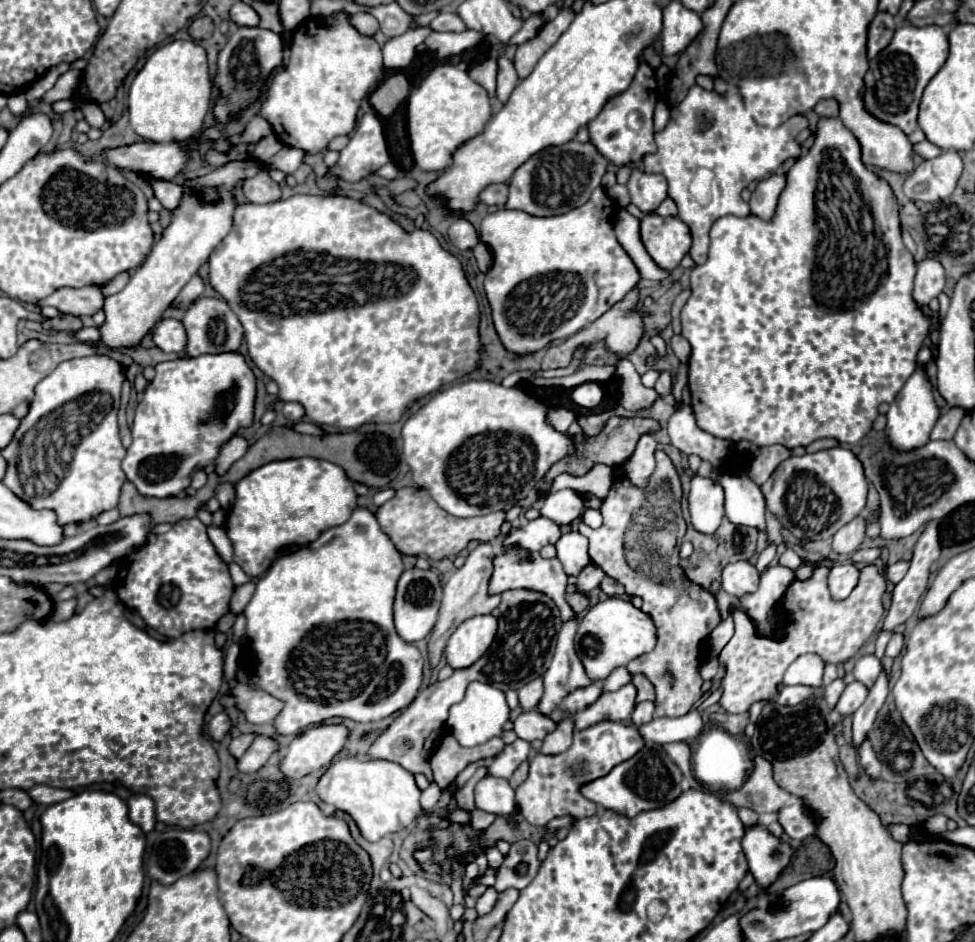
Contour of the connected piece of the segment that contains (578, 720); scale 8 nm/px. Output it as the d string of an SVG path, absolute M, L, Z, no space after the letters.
M631 682L621 686L617 692L603 692L591 706L587 706L585 710L581 710L573 716L575 730L583 730L601 720L625 722L633 712L635 692L637 690Z

